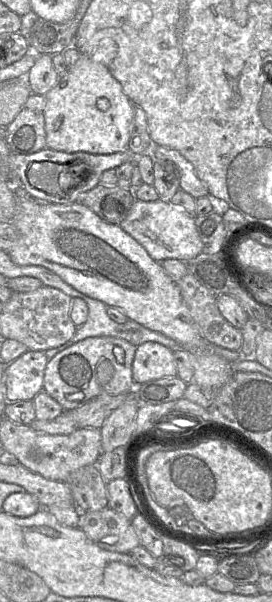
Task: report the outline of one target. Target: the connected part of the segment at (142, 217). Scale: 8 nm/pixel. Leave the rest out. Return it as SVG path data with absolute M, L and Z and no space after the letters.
M136 199L120 227L141 244L157 262L178 259L187 262L203 251L203 242L195 225L195 216L176 207L168 199L141 201Z

